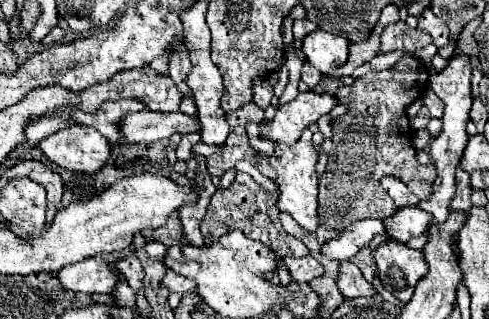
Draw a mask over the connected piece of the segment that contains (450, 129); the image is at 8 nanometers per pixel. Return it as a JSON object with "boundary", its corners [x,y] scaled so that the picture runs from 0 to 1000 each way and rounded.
{"boundary":[[[943,169],[943,176],[922,182],[918,207],[902,232],[881,238],[877,276],[906,313],[910,357],[902,370],[906,376],[906,408],[877,458],[877,489],[885,502],[890,527],[894,527],[894,558],[885,571],[881,614],[873,627],[861,627],[857,646],[885,677],[881,702],[898,702],[898,696],[910,696],[914,677],[918,677],[918,633],[930,614],[930,533],[935,533],[935,514],[939,514],[939,502],[947,489],[947,470],[951,470],[951,451],[955,451],[955,433],[959,433],[955,414],[951,414],[951,395],[959,382],[959,345],[963,345],[963,326],[967,326],[959,176]]]}

